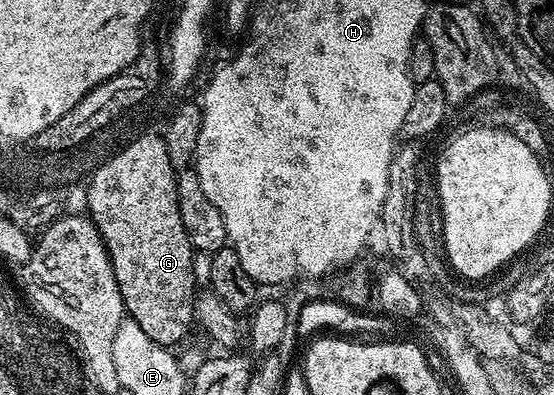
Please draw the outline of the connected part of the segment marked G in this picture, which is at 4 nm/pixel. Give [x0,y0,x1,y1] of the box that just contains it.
[85,140,195,346]

